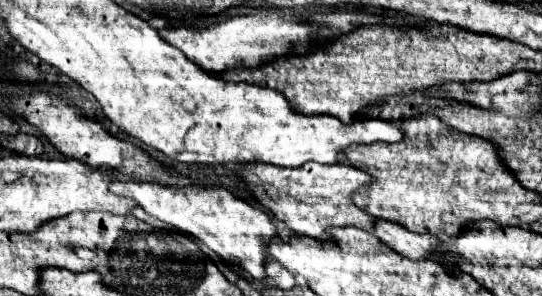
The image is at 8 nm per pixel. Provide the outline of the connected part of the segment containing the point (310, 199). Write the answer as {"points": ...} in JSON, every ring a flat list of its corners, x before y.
{"points":[[245,164,239,174,247,180,251,192,263,206,267,206,293,232,309,238,325,240,331,226,354,226,373,232,375,218,365,214,351,202,355,194,355,168,347,164,303,164,298,168,284,168,270,164]]}

